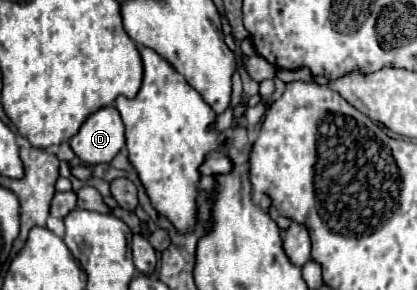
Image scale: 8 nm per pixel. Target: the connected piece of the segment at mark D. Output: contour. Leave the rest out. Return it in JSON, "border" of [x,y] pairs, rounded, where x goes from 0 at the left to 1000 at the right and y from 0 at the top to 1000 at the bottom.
{"border":[[[249,366],[216,393],[187,462],[168,483],[177,531],[225,572],[264,559],[297,503],[297,428],[273,366]]]}

